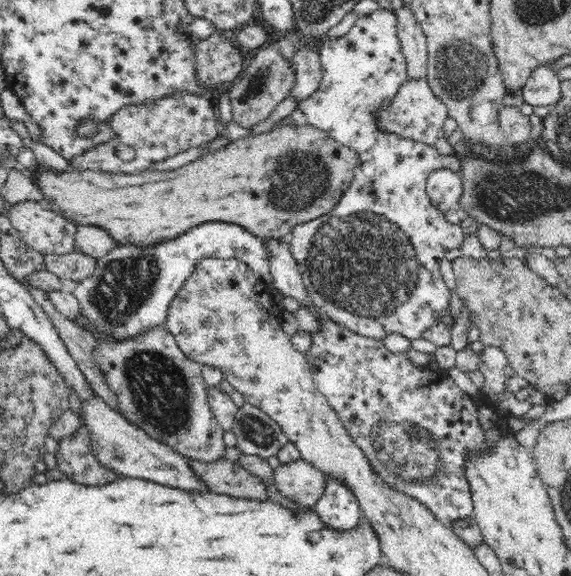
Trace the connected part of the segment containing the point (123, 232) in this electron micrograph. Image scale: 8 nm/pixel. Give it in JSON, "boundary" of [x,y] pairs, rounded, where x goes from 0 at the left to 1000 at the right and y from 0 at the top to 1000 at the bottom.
{"boundary":[[[538,214],[524,219],[520,215],[494,217],[480,222],[475,229],[461,231],[447,236],[433,236],[401,248],[394,257],[384,259],[375,266],[359,267],[352,273],[342,273],[338,281],[310,292],[310,295],[278,297],[271,292],[252,295],[245,300],[215,302],[200,299],[180,299],[163,295],[131,295],[119,292],[110,297],[96,297],[82,292],[84,288],[63,285],[60,290],[53,288],[51,297],[58,300],[58,311],[75,339],[75,347],[82,349],[84,361],[103,370],[119,382],[124,382],[131,391],[156,391],[166,392],[187,401],[194,413],[201,417],[203,427],[233,425],[236,429],[263,429],[275,422],[284,422],[291,417],[305,415],[327,403],[333,396],[370,385],[370,382],[391,382],[405,389],[417,389],[431,396],[436,403],[447,405],[447,410],[461,411],[466,417],[471,413],[504,413],[513,394],[524,392],[527,387],[539,387],[543,382],[552,382],[560,375],[571,373],[594,351],[601,335],[611,326],[620,304],[627,300],[627,288],[630,283],[629,266],[609,253],[592,248],[583,243],[573,229],[559,222],[545,219]]]}

